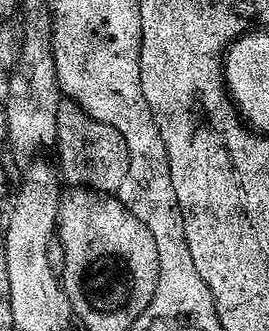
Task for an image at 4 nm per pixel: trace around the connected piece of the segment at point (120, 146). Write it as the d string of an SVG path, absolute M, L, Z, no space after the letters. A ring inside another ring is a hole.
M75 102L58 110L54 148L55 151L60 151L61 169L64 167L68 172L77 172L78 175L85 176L88 179L85 181L91 182L97 189L119 189L120 183L126 178L128 169L126 138L115 125L94 118Z

